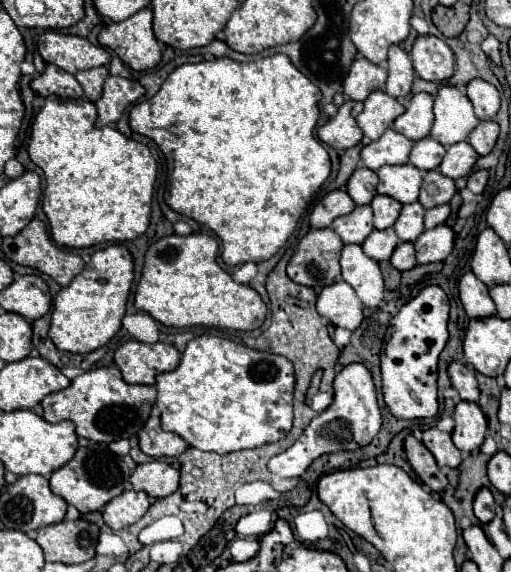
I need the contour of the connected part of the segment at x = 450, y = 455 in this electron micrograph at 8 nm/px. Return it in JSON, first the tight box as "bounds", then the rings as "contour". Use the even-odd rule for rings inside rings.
{"bounds":[423,428,461,468],"contour":[[[429,428],[423,432],[423,444],[425,448],[435,456],[439,466],[457,468],[461,464],[461,452],[451,442],[451,436],[447,432],[441,432],[437,428]]]}

